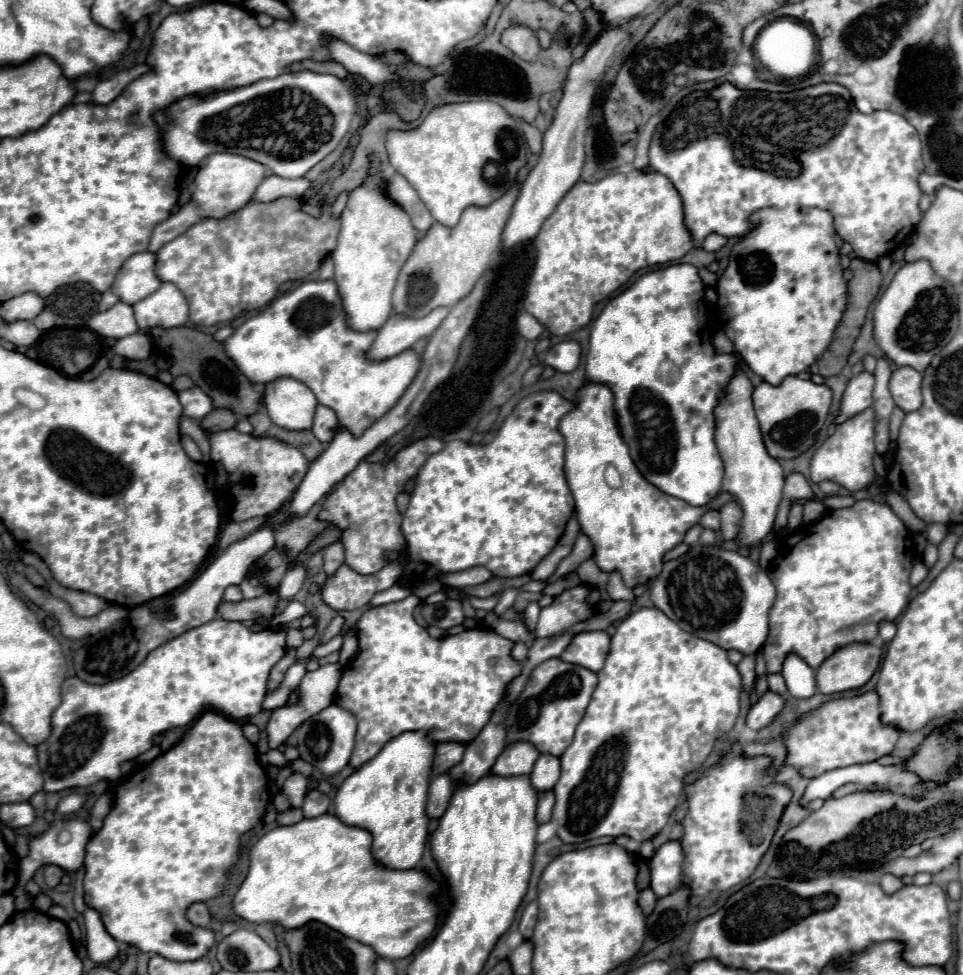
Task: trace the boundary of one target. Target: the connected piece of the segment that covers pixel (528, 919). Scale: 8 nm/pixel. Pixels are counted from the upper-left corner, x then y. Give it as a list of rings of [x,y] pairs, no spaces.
[[[530,902],[526,906],[526,910],[524,910],[524,914],[520,918],[520,926],[518,926],[518,930],[520,930],[520,934],[522,934],[524,940],[530,940],[532,938],[532,930],[536,926],[536,916],[538,916],[538,904],[536,902]]]

